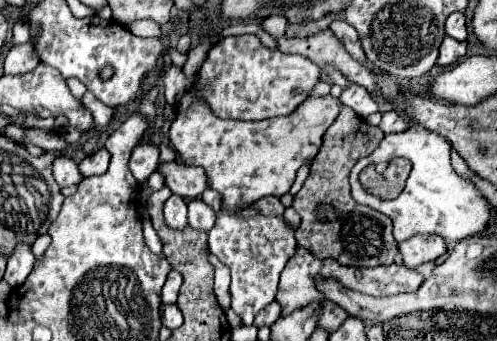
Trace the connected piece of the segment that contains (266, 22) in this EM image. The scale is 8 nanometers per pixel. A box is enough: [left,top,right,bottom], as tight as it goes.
[262,16,288,36]

